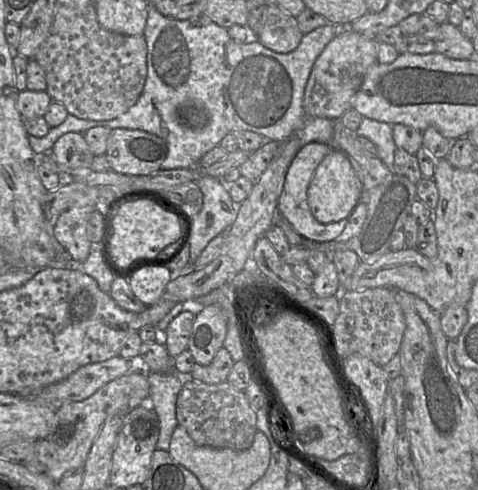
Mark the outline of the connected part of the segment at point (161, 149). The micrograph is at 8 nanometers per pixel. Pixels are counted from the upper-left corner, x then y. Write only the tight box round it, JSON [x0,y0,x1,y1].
[105,129,168,176]

